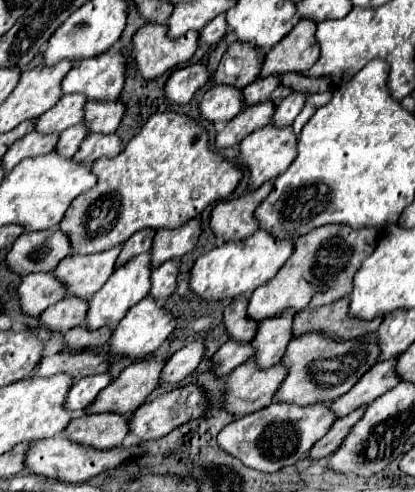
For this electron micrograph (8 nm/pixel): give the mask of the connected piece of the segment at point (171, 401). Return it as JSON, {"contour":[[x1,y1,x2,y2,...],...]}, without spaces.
{"contour":[[188,384,182,388,174,388,168,394,158,396,156,400,152,400,150,404,142,404,140,408,136,408,130,416,128,416,128,432,122,445,125,447,141,444,146,442,143,440,152,440,152,438,162,438,168,432,172,432,176,426,190,422,194,418,200,418,204,414,206,408,206,398,204,398,204,390,200,390,196,384]]}

